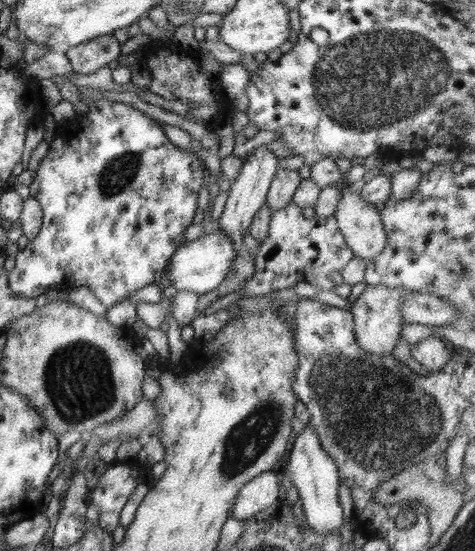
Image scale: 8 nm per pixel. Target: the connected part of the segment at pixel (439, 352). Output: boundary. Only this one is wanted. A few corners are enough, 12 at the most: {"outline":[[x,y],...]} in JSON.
{"outline":[[430,336],[411,346],[423,371],[440,371],[453,350]]}

